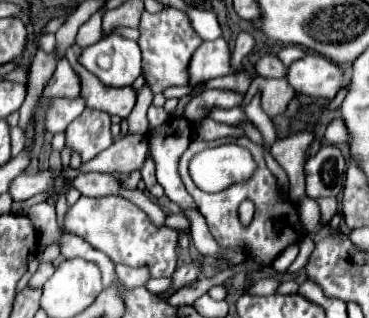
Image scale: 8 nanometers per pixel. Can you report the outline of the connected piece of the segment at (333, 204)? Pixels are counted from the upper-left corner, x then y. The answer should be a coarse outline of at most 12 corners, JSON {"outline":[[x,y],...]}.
{"outline":[[317,198],[321,222],[329,224],[337,214],[337,198]]}

